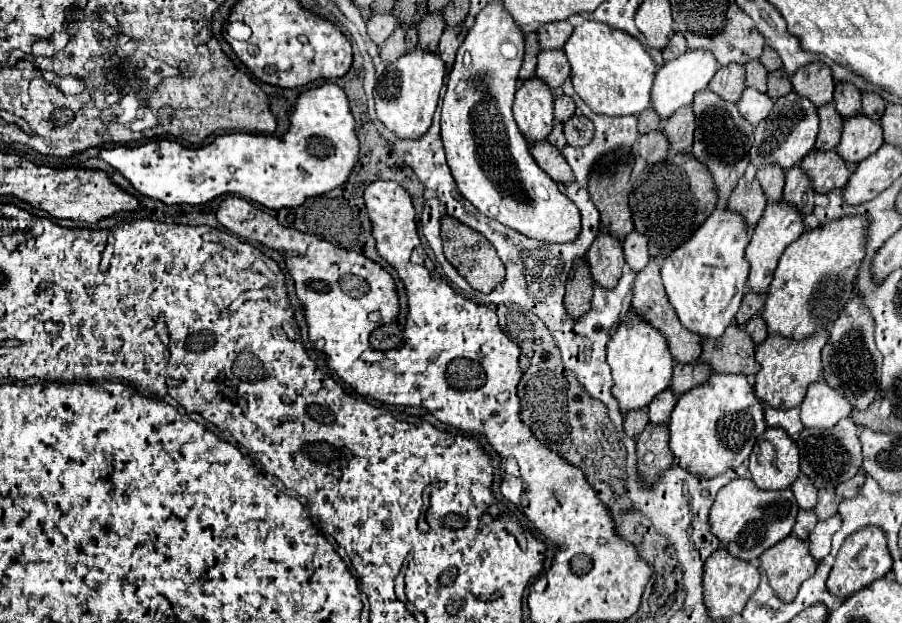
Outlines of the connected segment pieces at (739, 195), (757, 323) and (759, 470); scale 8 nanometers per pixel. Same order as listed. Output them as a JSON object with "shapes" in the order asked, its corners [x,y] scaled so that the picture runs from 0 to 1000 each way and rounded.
{"shapes":[[[[820,287],[807,319],[805,335],[809,335],[812,342],[820,342],[820,348],[825,348],[827,361],[834,368],[843,355],[847,332],[849,332],[849,316],[847,316],[840,291],[827,294],[825,287]]],[[[843,506],[834,509],[829,518],[827,518],[827,535],[831,538],[831,544],[836,547],[836,554],[840,557],[849,541],[851,541],[851,531],[849,531],[849,522],[847,522],[847,512]]],[[[851,685],[836,711],[829,753],[840,785],[874,785],[887,759],[887,730],[882,711],[869,689]]]]}

